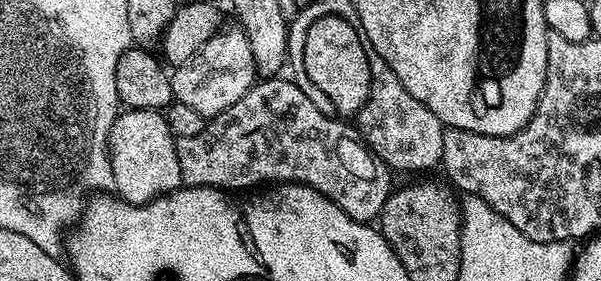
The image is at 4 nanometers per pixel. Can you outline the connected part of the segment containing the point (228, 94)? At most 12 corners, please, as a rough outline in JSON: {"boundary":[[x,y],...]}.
{"boundary":[[239,24],[172,73],[172,96],[211,119],[258,80]]}

